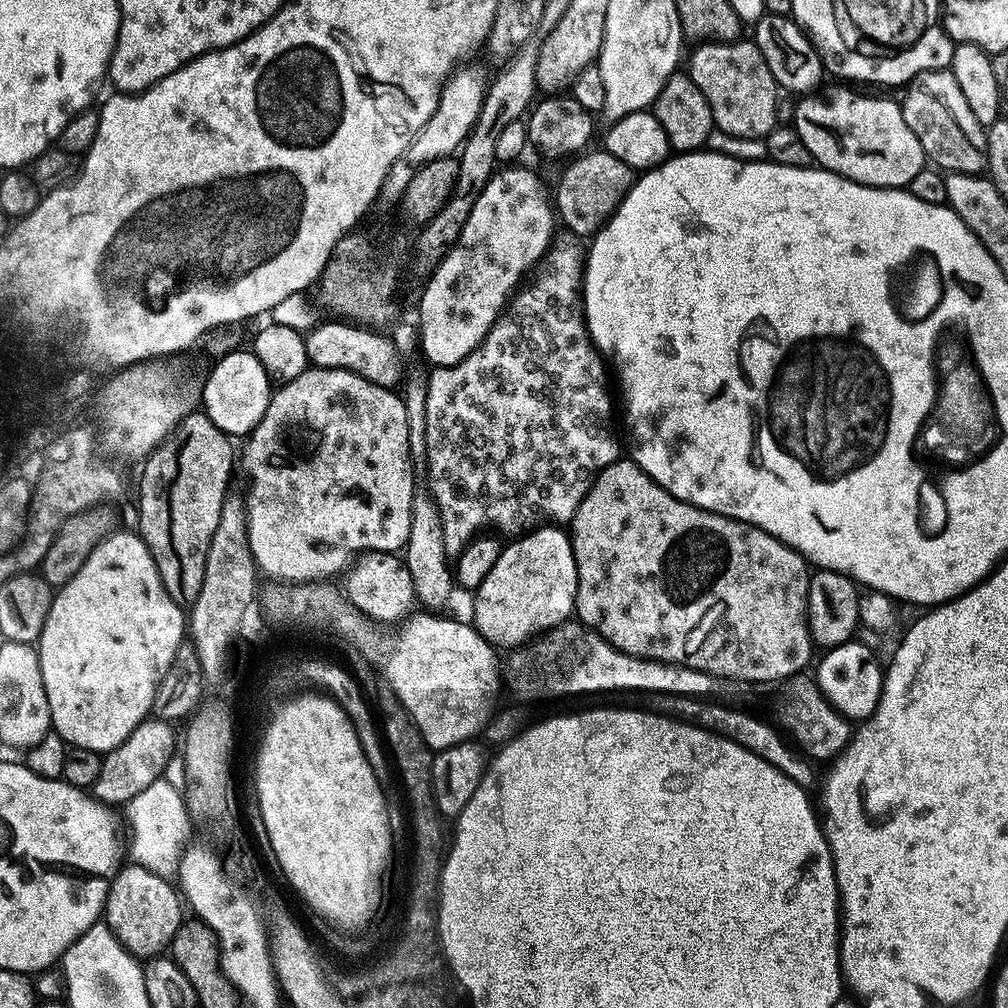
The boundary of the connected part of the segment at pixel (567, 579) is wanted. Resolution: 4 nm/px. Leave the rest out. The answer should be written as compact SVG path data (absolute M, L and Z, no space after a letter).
M533 527L517 535L520 537L513 544L505 543L498 554L498 562L494 562L494 570L490 570L475 589L474 627L497 649L511 650L533 639L537 630L553 628L573 615L578 570L572 542L569 533L560 529L563 527L550 527L554 528Z

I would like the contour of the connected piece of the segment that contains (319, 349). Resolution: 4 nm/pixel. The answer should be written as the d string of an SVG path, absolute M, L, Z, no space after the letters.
M342 320L321 321L305 335L308 361L313 367L349 369L383 388L397 387L402 374L400 356L383 333Z

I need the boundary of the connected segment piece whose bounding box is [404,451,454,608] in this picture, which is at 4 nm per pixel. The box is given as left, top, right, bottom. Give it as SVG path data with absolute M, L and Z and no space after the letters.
M422 454L422 470L415 470L415 494L411 504L410 538L404 547L404 561L414 582L417 601L426 608L442 605L454 589L454 576L451 567L445 563L448 553L445 550L445 532L442 530L441 512L432 494L429 472L429 454Z

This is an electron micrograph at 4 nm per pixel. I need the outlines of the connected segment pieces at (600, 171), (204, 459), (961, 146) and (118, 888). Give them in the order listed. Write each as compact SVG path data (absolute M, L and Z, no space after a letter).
M603 150L590 151L577 155L571 161L573 164L565 170L564 180L556 184L556 192L554 188L554 211L559 223L563 227L565 224L570 231L577 232L572 233L577 237L585 238L599 231L634 183L634 170L626 166L626 162L618 162L614 154Z
M197 410L183 417L182 428L186 432L184 444L180 445L177 458L177 472L170 486L176 490L176 496L170 500L170 517L176 528L176 548L180 548L180 561L175 567L180 572L180 592L188 602L196 599L198 590L202 590L202 574L206 574L206 554L210 550L210 542L214 538L214 530L218 530L220 515L226 511L224 495L228 492L228 483L232 480L232 467L238 464L238 448L235 448L233 437L221 430L207 412Z
M934 69L919 72L913 80L908 81L903 92L906 126L910 126L910 130L914 130L914 138L922 142L925 157L944 172L981 175L986 168L986 132L974 114L970 114L970 106L958 82L954 82L952 71Z
M128 862L111 877L103 919L111 935L119 937L133 956L151 958L161 955L171 945L182 923L180 908L182 896L171 879L146 870L138 862Z

